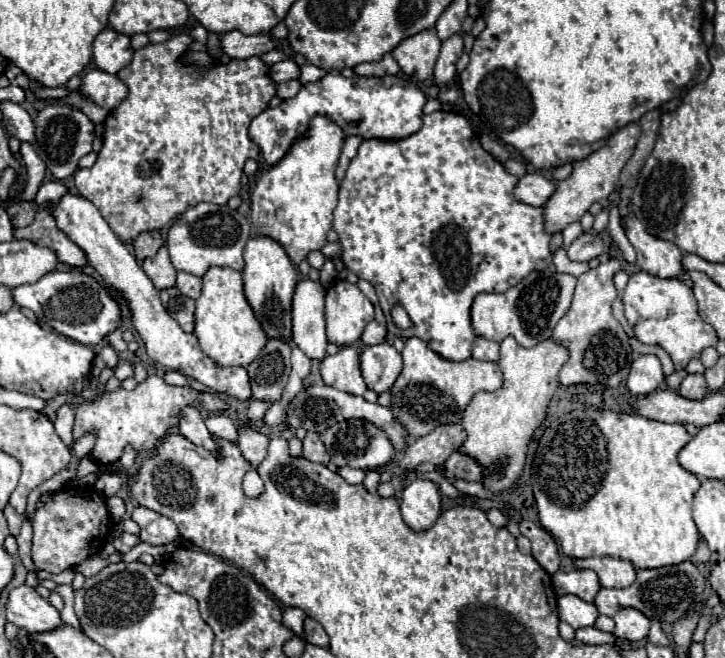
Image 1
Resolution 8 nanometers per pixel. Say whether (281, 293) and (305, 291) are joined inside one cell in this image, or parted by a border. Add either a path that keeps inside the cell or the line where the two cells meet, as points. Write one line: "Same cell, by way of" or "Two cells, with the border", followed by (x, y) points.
Two cells, with the border (291, 342), (292, 299), (295, 293), (296, 285), (299, 283), (299, 280), (301, 278)

